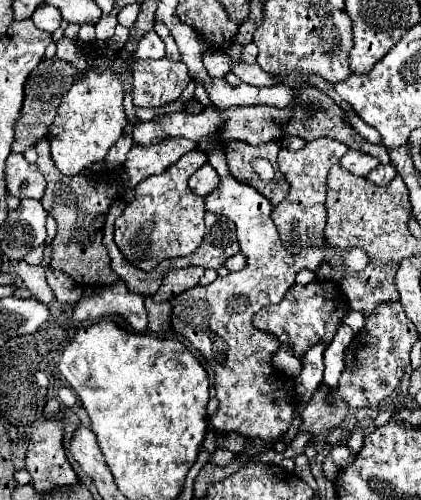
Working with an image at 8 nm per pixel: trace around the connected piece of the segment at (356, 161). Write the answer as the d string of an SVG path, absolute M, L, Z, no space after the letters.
M349 149L341 159L341 167L359 177L367 177L377 165L379 165L379 159L367 155L367 153L355 151L355 149Z

